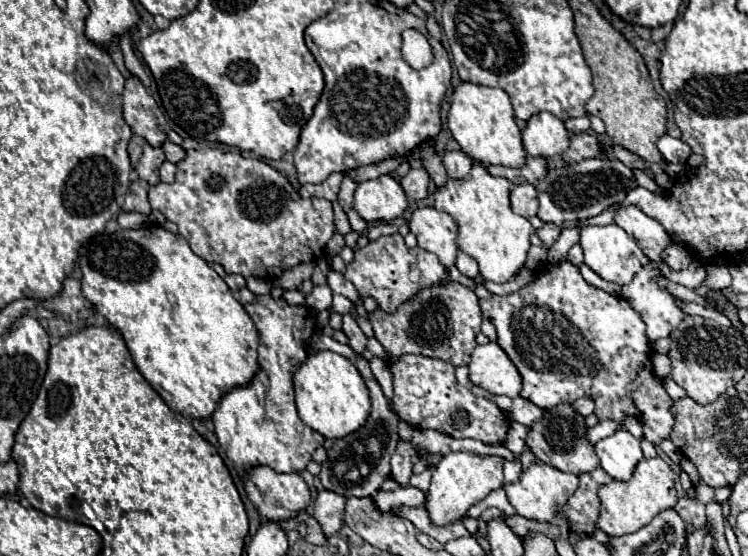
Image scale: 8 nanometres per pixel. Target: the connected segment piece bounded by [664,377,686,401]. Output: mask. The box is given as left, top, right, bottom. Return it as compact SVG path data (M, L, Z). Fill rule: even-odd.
M664 377L664 387L666 387L668 395L670 395L674 401L678 401L678 399L684 399L684 397L686 397L686 391L684 391L682 387L678 387L670 377Z

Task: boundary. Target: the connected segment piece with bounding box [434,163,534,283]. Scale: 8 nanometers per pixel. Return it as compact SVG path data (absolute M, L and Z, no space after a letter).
M476 163L472 171L460 179L448 179L444 189L436 189L436 209L446 211L452 215L458 225L458 247L474 257L480 265L480 275L486 281L494 283L506 283L518 275L518 271L524 267L528 249L530 249L530 235L534 233L534 227L528 223L528 219L516 215L510 207L510 191L512 183L502 177L492 177L482 163Z

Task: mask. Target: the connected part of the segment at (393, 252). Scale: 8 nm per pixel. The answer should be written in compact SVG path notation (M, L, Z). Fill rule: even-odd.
M400 233L386 235L376 241L370 241L366 247L356 249L356 257L346 265L344 277L352 281L360 297L372 297L378 307L386 313L394 313L406 299L412 299L420 289L432 287L448 281L448 269L438 261L438 257L420 247L406 247Z

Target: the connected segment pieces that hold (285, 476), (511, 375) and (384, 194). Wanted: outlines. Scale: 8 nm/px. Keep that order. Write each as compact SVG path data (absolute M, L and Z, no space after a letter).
M256 467L246 473L244 487L248 499L256 505L258 513L268 521L288 521L298 517L310 503L310 491L298 473L274 473L270 467Z
M498 343L478 345L472 351L468 367L470 381L494 395L508 395L514 399L522 391L522 377Z
M380 175L374 181L364 181L358 185L356 195L354 195L354 209L366 221L392 221L408 209L408 197L392 175Z

